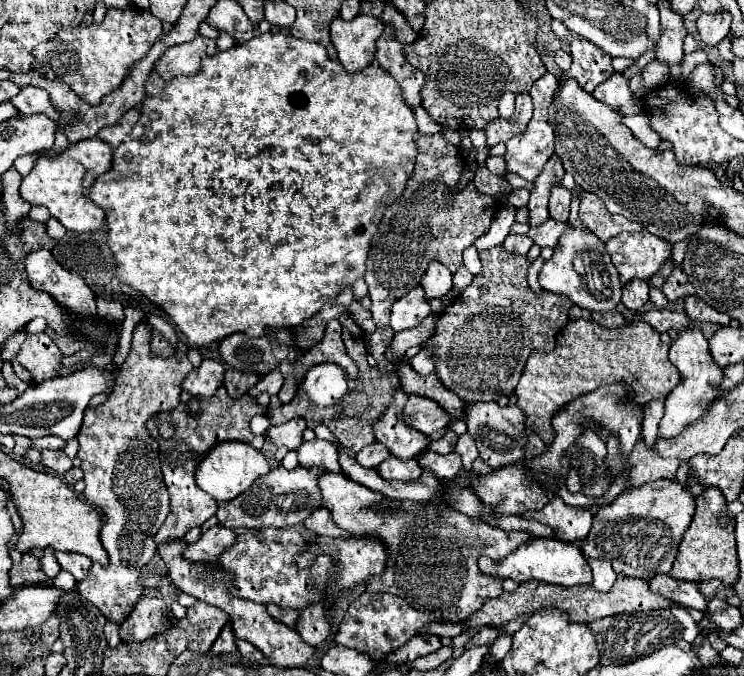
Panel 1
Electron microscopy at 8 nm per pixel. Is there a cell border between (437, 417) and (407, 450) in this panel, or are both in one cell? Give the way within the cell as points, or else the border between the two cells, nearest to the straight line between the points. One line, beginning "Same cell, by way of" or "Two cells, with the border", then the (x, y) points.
Two cells, with the border (409, 395), (409, 399), (402, 411), (403, 422), (429, 437)

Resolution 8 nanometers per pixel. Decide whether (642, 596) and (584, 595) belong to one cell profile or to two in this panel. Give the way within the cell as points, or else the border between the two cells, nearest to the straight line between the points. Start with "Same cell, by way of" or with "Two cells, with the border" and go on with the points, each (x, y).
Same cell, by way of (613, 599)

